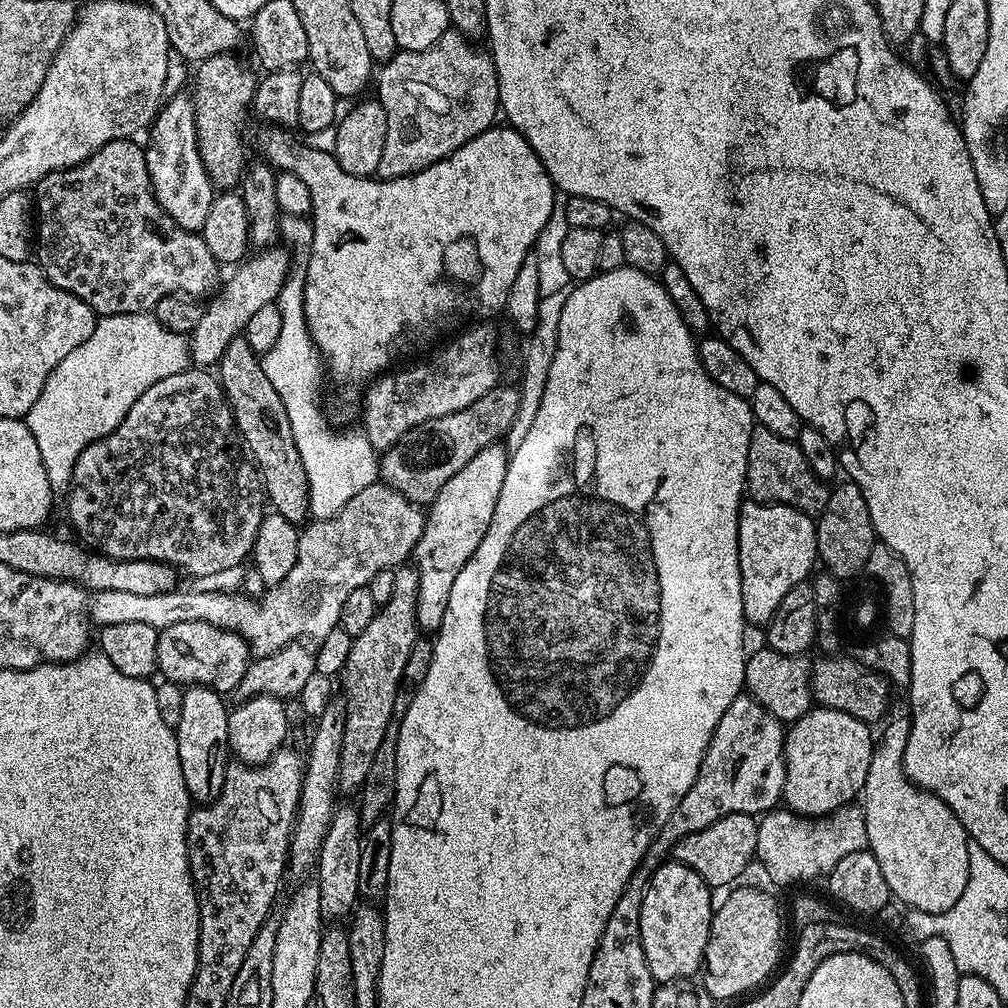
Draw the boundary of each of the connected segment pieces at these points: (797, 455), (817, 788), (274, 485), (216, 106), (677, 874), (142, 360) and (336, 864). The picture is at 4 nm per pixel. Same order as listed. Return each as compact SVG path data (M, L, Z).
M753 427L746 466L746 492L755 503L785 504L802 514L818 518L826 510L829 491L829 485L810 470L799 443L778 438L778 434L770 434L765 428Z
M813 707L805 716L791 721L784 738L783 803L800 818L815 818L851 805L864 791L866 774L874 747L874 732L869 725L842 710Z
M237 338L230 342L230 346L226 346L222 358L218 361L219 368L220 387L223 388L224 396L232 408L237 431L242 435L246 448L248 443L248 448L252 451L251 459L259 468L271 511L286 518L287 522L303 525L310 516L306 466L302 466L302 454L298 454L298 446L294 446L294 433L290 431L286 406L282 406L278 390L274 390L270 378L266 378L266 370L262 370L260 365L260 356L244 338Z
M227 54L206 58L197 63L196 81L192 84L190 99L194 110L194 122L196 123L196 142L198 144L198 154L202 160L202 166L210 178L213 189L232 190L237 187L236 183L244 176L244 140L240 137L240 119L244 116L244 111L249 111L250 105L256 97L257 77L252 77L252 72L248 68L243 68L235 55Z
M665 862L652 873L648 880L648 886L644 889L644 897L642 898L642 914L640 915L640 937L642 938L642 950L646 954L646 962L650 966L650 974L653 980L657 982L672 982L668 980L680 980L683 976L692 976L696 972L696 964L703 961L704 950L708 935L710 934L710 926L712 925L712 914L714 911L714 900L712 904L712 896L714 896L713 889L709 888L704 879L699 876L694 870L690 870L690 866L685 864L678 864L675 862Z
M131 312L130 314L118 314L117 316L101 316L96 321L94 326L94 334L90 334L90 338L86 338L86 342L82 346L78 346L75 352L64 360L63 364L58 365L50 375L46 386L42 390L42 394L38 398L38 402L34 406L30 406L26 417L26 423L30 434L34 434L34 442L38 442L40 453L42 454L42 466L46 466L48 477L50 478L50 486L53 493L60 494L60 492L67 493L73 487L72 471L76 465L78 454L82 454L82 450L86 450L86 446L93 444L95 440L100 439L112 431L115 425L120 424L122 418L126 416L130 406L134 406L137 395L145 392L154 386L154 382L160 382L162 378L170 378L170 374L176 374L182 370L190 367L190 344L187 339L179 332L172 332L169 328L164 328L158 323L155 315L146 312Z
M341 803L332 814L332 824L326 830L326 838L320 853L314 857L316 876L314 883L320 891L320 914L325 921L336 922L339 916L347 917L357 907L361 899L358 894L358 856L362 845L362 825L360 814L355 807Z

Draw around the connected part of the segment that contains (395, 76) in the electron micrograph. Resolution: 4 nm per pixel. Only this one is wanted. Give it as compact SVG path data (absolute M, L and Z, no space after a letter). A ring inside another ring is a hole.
M449 30L444 32L442 38L440 38L438 42L434 42L434 46L430 46L426 50L422 50L421 52L397 51L396 55L383 61L381 68L384 69L382 69L381 72L379 69L378 72L378 80L380 76L380 93L378 93L378 99L380 105L386 110L386 146L382 146L382 158L378 161L376 176L379 177L379 179L393 180L394 178L402 178L403 176L413 176L415 172L421 172L422 169L428 168L434 162L446 158L451 152L458 150L466 142L478 138L478 134L482 134L487 128L491 128L497 123L501 106L498 78L496 77L496 66L492 61L491 55L489 55L487 51L475 52L471 47L475 48L461 32Z

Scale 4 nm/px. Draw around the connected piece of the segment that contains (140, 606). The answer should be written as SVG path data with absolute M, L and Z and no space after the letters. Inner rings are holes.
M377 482L366 486L366 490L354 494L338 514L325 520L313 519L299 533L297 562L290 574L277 579L272 588L261 600L252 596L242 596L239 591L216 593L192 593L189 590L177 590L166 594L130 594L123 590L97 592L90 600L90 620L96 626L114 626L115 624L145 624L157 630L174 626L179 620L197 620L210 622L219 628L236 632L248 643L248 651L253 657L263 657L282 650L296 641L318 642L330 634L340 623L342 604L353 590L366 588L368 583L387 568L395 569L403 565L404 560L416 551L416 544L424 533L425 513L417 505L409 502L387 484Z

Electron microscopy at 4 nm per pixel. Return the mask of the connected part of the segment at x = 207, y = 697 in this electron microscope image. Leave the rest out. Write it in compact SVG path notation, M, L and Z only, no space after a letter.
M188 686L182 698L182 718L174 730L178 742L178 762L182 762L182 778L186 780L186 790L197 805L212 804L222 794L226 782L226 770L230 763L228 747L229 705L224 705L225 697L212 688Z

